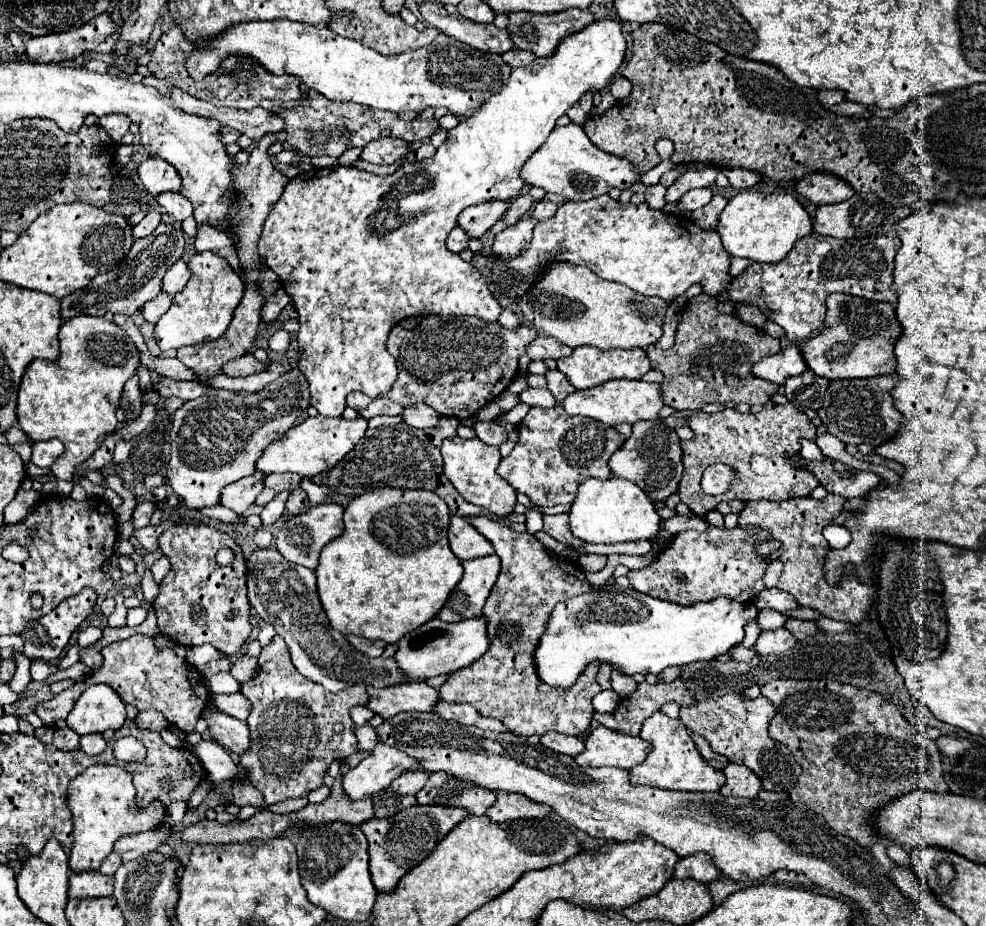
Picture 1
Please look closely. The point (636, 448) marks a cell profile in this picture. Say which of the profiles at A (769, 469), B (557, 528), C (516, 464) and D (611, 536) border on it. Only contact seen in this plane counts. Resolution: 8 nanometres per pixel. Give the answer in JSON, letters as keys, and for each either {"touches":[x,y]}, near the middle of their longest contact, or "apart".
{"A":{"touches":[682,464]},"B":"apart","C":{"touches":[610,457]},"D":{"touches":[637,485]}}

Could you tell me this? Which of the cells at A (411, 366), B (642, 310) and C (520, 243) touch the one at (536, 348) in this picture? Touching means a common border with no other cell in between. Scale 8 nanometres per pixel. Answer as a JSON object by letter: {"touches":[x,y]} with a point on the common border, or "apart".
{"A":{"touches":[531,342]},"B":{"touches":[556,338]},"C":"apart"}

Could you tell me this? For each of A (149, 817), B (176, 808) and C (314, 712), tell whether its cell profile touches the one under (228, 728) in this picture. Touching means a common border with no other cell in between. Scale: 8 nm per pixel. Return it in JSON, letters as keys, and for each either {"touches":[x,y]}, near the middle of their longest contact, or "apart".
{"A":"apart","B":"apart","C":{"touches":[250,739]}}

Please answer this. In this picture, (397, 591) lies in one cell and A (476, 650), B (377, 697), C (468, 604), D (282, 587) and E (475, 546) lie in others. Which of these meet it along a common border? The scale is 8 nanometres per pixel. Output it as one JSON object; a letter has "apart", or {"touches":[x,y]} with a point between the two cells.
{"A":{"touches":[416,628]},"B":"apart","C":{"touches":[453,589]},"D":{"touches":[323,608]},"E":{"touches":[448,541]}}

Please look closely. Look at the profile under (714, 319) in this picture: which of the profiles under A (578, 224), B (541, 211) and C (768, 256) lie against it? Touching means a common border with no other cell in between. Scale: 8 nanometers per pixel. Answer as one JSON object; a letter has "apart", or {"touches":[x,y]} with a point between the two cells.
{"A":{"touches":[710,295]},"B":"apart","C":"apart"}

